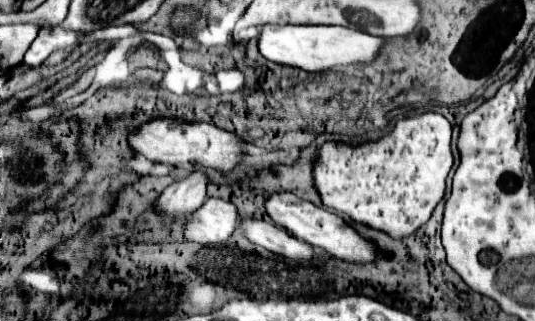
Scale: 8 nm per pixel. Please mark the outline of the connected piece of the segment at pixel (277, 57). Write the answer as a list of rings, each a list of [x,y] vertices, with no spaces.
[[[285,25],[279,29],[263,27],[259,37],[259,53],[265,59],[311,73],[327,71],[337,65],[369,65],[377,59],[385,45],[387,41],[383,37],[373,37],[359,29],[335,25]]]

